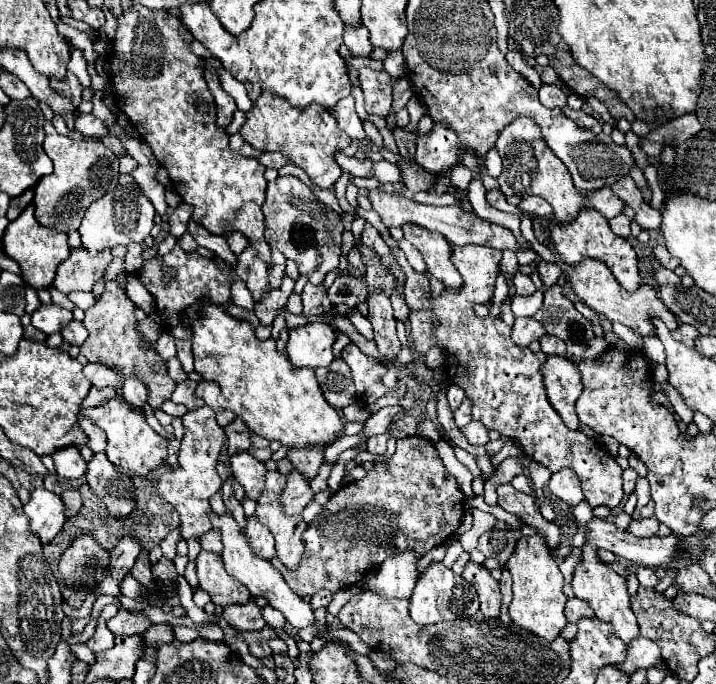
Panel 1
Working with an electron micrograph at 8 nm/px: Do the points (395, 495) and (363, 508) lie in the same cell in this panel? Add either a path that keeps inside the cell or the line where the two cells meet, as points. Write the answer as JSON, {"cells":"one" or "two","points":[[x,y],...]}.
{"cells":"one","points":[[379,505]]}

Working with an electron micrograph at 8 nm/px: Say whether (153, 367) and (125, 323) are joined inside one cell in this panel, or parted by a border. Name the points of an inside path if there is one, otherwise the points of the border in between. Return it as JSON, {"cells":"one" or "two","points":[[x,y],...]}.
{"cells":"one","points":[[150,368]]}

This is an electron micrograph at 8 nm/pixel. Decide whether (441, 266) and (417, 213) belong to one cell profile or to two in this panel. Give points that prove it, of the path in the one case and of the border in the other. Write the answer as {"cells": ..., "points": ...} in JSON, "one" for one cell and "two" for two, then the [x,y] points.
{"cells":"two","points":[[402,227],[405,224],[416,224],[421,228],[425,228],[425,230],[429,230],[429,232],[440,234],[449,242]]}

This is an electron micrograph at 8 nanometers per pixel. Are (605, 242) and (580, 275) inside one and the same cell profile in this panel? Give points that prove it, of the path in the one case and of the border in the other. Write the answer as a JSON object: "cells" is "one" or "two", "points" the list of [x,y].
{"cells":"two","points":[[567,268],[578,266],[583,260],[600,260],[607,265],[607,268],[613,273],[614,279],[626,291],[637,291],[642,285]]}

